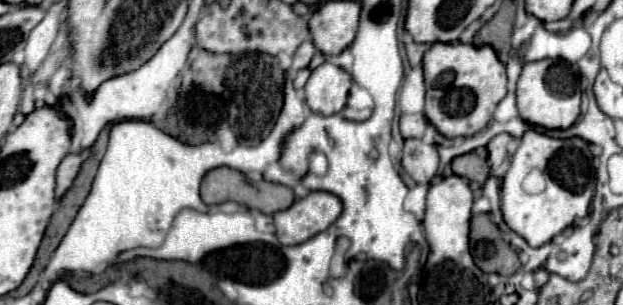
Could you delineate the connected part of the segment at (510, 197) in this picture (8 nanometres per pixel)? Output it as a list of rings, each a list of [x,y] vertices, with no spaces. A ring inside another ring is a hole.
[[[528,130],[520,138],[520,146],[510,162],[510,168],[504,176],[502,184],[502,214],[510,230],[514,230],[518,236],[522,236],[530,246],[542,246],[548,244],[556,234],[570,228],[578,218],[584,218],[590,214],[590,202],[594,194],[594,166],[592,166],[592,152],[588,144],[582,138],[550,138],[546,134],[538,134],[534,130]],[[540,174],[540,182],[544,184],[542,190],[530,188],[532,182],[528,182],[528,176]]]

